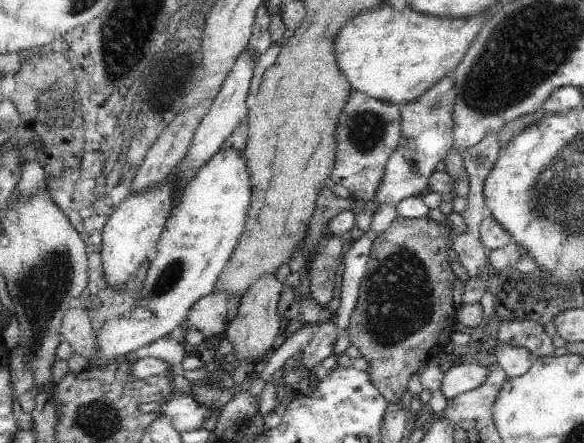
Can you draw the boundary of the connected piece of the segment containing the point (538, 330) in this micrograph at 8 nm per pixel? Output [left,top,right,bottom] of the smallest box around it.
[497,315,554,358]

